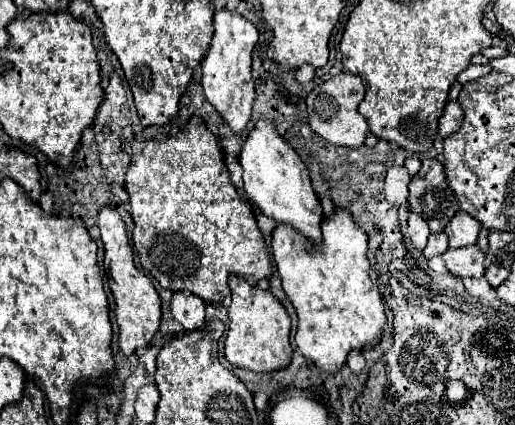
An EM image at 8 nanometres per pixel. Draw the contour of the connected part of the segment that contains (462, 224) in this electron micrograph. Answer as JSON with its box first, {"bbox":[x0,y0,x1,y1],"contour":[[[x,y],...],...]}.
{"bbox":[444,211,482,249],"contour":[[[460,211],[458,215],[454,215],[450,225],[446,225],[444,233],[450,237],[450,247],[458,249],[458,247],[476,245],[480,229],[482,229],[482,223],[478,223],[474,217]]]}

